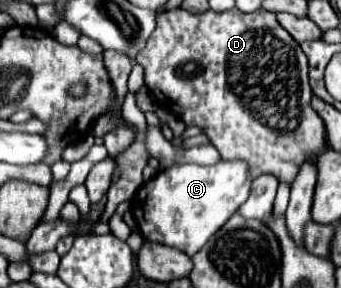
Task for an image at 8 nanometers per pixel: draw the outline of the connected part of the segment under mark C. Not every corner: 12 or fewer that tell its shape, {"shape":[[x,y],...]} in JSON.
{"shape":[[243,161],[175,165],[133,209],[193,257],[249,197]]}

